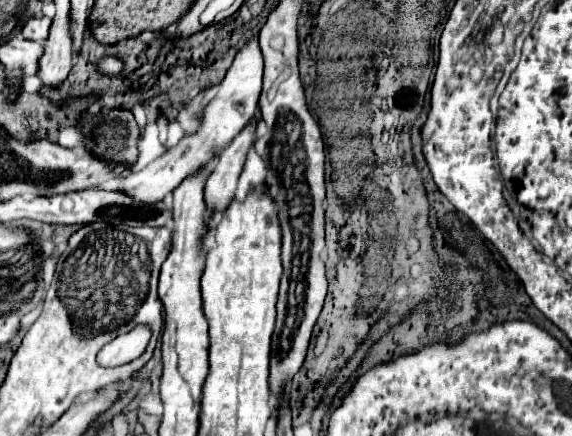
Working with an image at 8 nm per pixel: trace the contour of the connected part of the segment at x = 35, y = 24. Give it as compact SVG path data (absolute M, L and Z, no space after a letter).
M47 16L31 18L31 20L25 22L21 34L23 34L27 40L45 42L45 40L47 40L47 34L49 34L49 28L51 28L51 18L47 18Z

